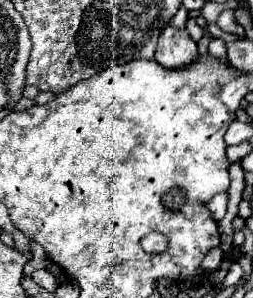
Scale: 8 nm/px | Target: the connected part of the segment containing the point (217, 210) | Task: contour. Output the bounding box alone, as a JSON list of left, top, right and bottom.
[208,192,228,222]

